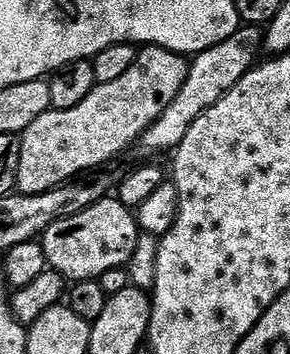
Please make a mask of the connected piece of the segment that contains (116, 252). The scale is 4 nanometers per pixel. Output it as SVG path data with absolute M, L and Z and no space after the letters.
M116 196L104 197L99 203L87 207L87 211L79 211L79 215L71 215L67 219L59 219L59 223L51 223L47 231L40 238L40 243L45 249L45 260L48 268L65 276L66 282L95 281L104 273L112 269L128 266L130 259L137 250L139 230L134 210L117 200Z

